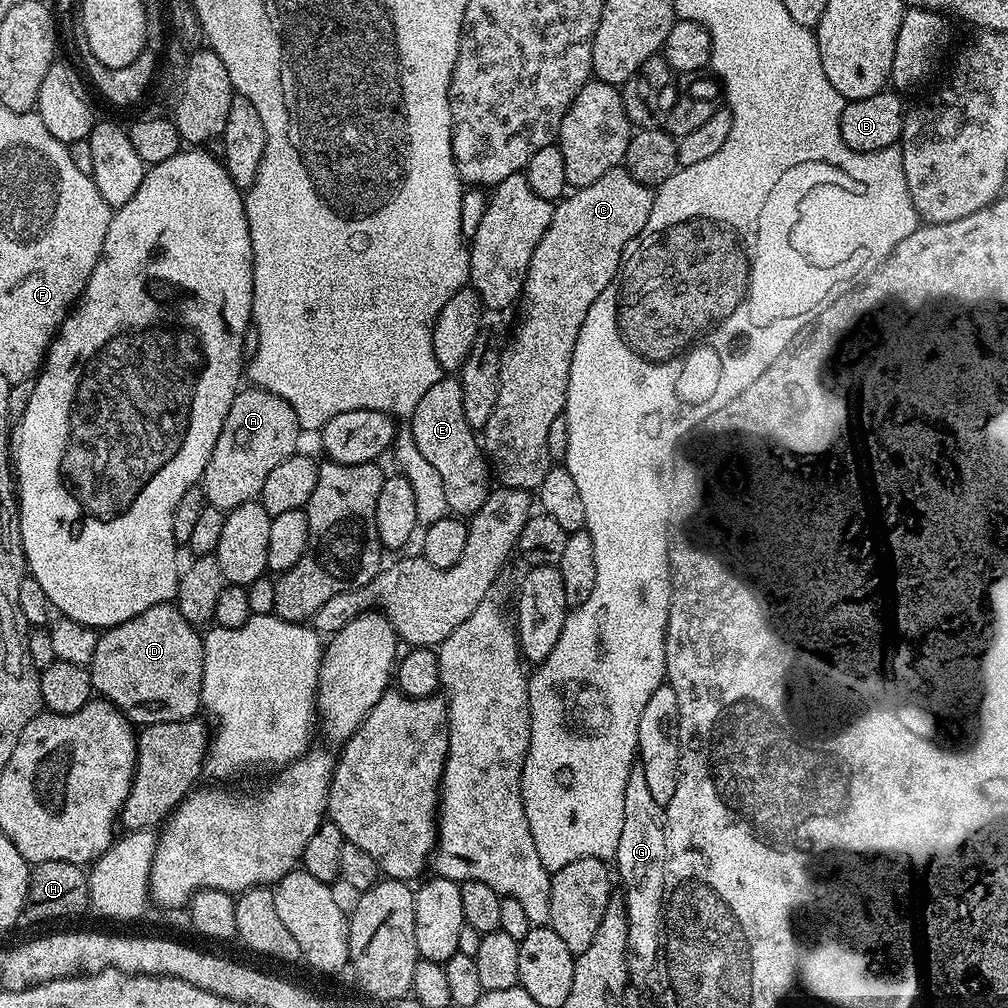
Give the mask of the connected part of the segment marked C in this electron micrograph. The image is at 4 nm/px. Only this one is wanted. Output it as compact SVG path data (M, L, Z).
M621 166L619 168L606 170L606 174L602 174L602 178L598 178L598 182L590 182L590 186L569 191L567 195L553 207L550 226L546 230L546 234L542 234L542 238L530 258L530 266L528 267L526 278L524 279L524 290L522 293L524 313L520 316L520 325L517 326L516 333L513 334L512 341L508 344L508 349L504 348L500 357L500 381L498 382L497 401L494 404L494 410L493 413L490 414L489 421L486 422L482 429L482 447L484 455L490 465L491 471L494 473L495 479L497 476L497 478L500 479L497 481L499 481L503 487L522 488L525 490L539 489L542 478L546 478L548 469L553 467L553 458L551 454L548 453L550 425L554 422L554 418L564 415L564 406L568 403L570 362L574 354L574 346L578 342L578 330L582 326L582 322L586 322L586 314L590 310L590 306L594 306L598 294L602 294L602 290L606 290L606 286L610 286L614 274L620 268L620 259L626 250L626 246L640 233L642 226L646 226L646 218L650 218L650 210L654 206L655 197L656 193L649 185L638 182L629 174L627 168Z

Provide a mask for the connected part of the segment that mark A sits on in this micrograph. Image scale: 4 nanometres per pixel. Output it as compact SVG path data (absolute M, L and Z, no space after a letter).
M248 386L237 392L230 406L230 414L226 414L226 420L222 422L222 434L218 434L218 442L214 442L214 454L210 454L210 462L204 471L202 489L205 501L211 507L227 510L242 506L242 502L247 500L257 499L262 490L262 482L266 482L270 470L274 470L278 462L286 462L286 458L297 455L300 423L302 420L297 409L292 408L288 400L278 398L264 388Z

